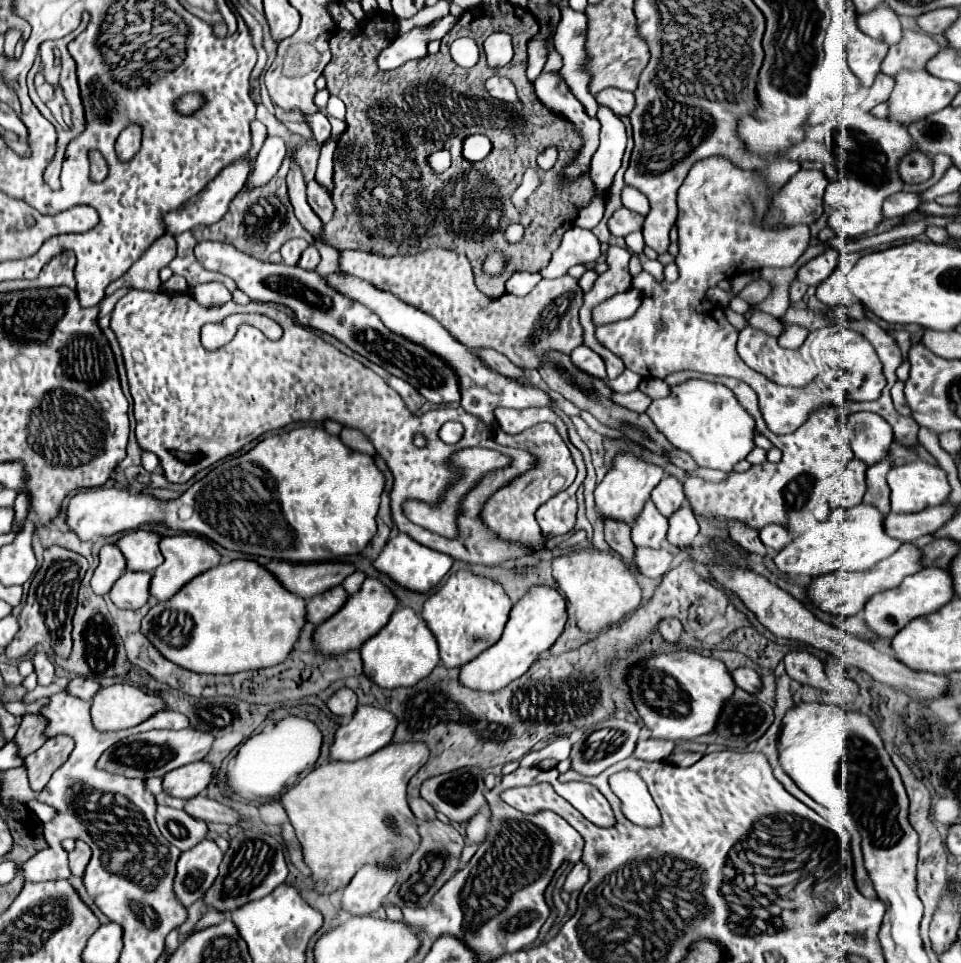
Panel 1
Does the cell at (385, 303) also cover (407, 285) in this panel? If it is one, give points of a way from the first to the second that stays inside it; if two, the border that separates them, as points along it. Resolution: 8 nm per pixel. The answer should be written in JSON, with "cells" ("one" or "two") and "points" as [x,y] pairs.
{"cells":"two","points":[[367,283],[386,291],[386,293],[394,294],[394,297],[399,297],[403,302],[407,302],[407,304],[421,310]]}

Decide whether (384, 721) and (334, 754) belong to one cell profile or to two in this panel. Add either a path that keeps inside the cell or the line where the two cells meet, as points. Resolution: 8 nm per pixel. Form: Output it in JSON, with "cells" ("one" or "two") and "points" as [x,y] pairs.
{"cells":"one","points":[[354,736]]}

